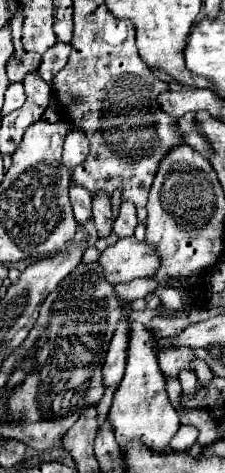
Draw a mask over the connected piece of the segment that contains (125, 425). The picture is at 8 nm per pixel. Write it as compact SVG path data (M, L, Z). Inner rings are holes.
M133 322L133 342L129 342L129 360L125 368L125 376L121 386L113 396L113 404L109 410L109 422L115 428L115 438L119 446L125 446L131 440L141 440L149 448L157 452L165 452L169 446L169 438L179 430L179 414L167 400L165 392L165 378L159 370L157 356L151 348L151 334L149 330Z

